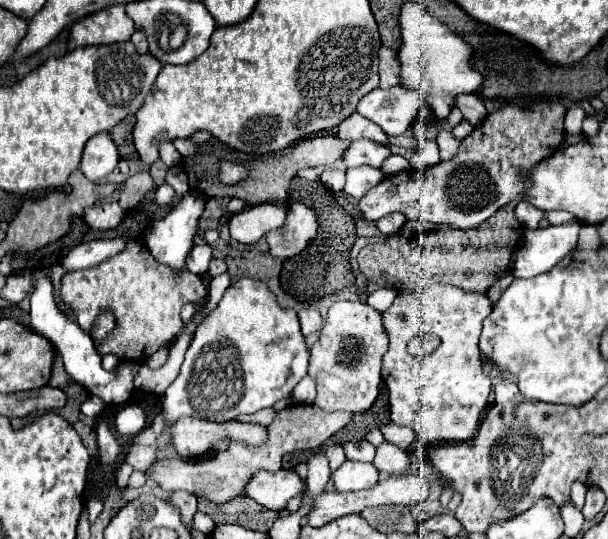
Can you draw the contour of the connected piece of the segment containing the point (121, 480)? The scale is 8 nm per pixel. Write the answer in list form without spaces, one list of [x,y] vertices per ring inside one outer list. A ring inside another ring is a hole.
[[[127,463],[121,464],[115,473],[116,483],[119,487],[127,487],[131,472],[133,472],[133,466]]]

